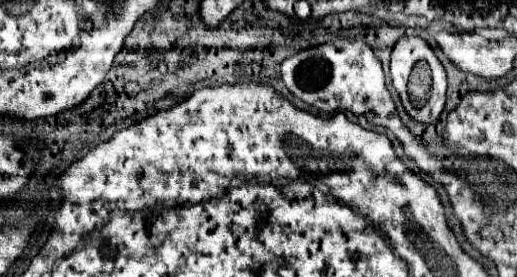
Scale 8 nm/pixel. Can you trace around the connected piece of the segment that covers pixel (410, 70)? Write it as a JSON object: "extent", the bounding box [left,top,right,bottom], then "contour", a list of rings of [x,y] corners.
{"extent":[391,36,447,122],"contour":[[[401,36],[391,52],[391,78],[407,114],[419,122],[435,122],[447,92],[447,74],[433,48],[419,36]]]}

